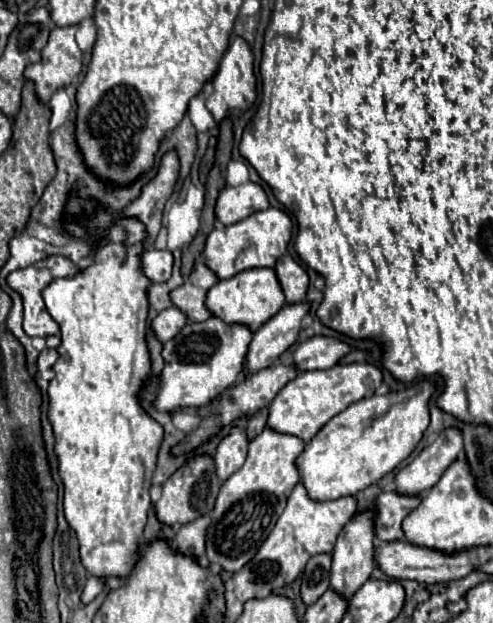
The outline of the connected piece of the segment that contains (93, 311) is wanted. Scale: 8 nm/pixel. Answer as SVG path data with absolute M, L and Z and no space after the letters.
M69 191L69 199L65 201L65 215L61 215L61 223L65 227L65 231L69 231L69 227L81 227L81 231L85 231L85 235L73 235L75 239L93 239L95 249L93 249L93 263L85 269L81 269L77 275L67 277L63 281L51 281L43 291L43 301L45 307L49 311L49 315L57 321L57 325L61 327L61 345L57 347L59 351L59 359L53 365L55 377L49 381L49 423L53 427L53 437L55 437L55 455L59 461L59 477L63 481L65 487L65 499L63 499L63 507L65 507L65 519L71 525L71 529L77 533L79 539L79 551L81 551L81 561L87 567L87 571L91 575L97 577L125 577L131 573L133 565L137 563L139 555L137 555L137 545L143 533L143 527L147 523L147 511L151 507L151 497L149 497L149 487L151 487L151 475L155 471L155 463L157 463L157 451L161 447L163 441L163 427L151 419L151 415L141 407L139 403L139 391L149 383L151 371L149 371L149 345L147 345L147 313L149 313L149 299L147 299L147 287L151 285L151 281L145 277L143 267L141 267L141 257L143 257L143 247L141 243L145 241L145 227L141 227L141 223L137 223L137 219L125 219L125 217L117 217L113 219L113 227L107 227L105 231L101 231L101 227L87 227L85 221L93 219L99 211L103 209L103 205L93 199L93 197L79 197L77 191Z

